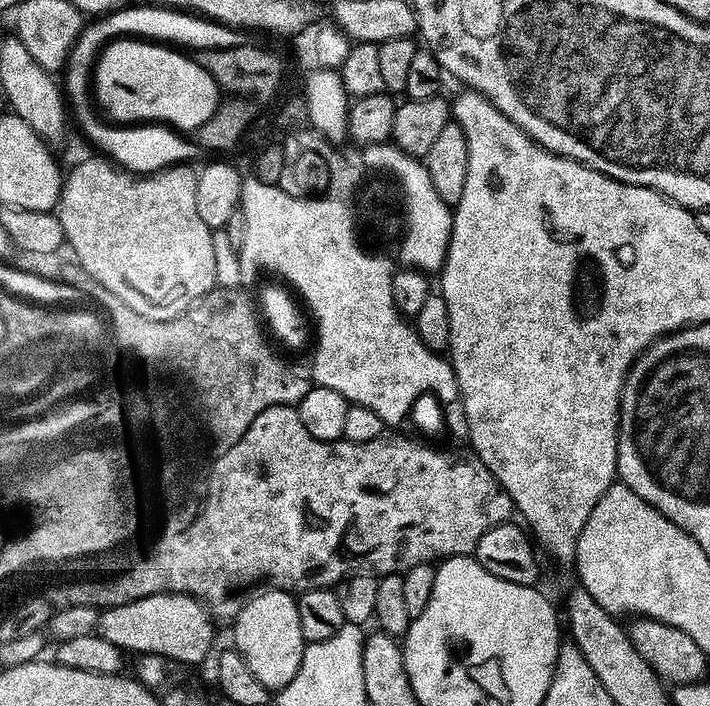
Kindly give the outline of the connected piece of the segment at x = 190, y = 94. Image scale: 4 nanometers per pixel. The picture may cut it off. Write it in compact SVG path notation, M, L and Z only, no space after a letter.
M140 38L113 40L96 63L94 95L97 105L116 122L159 122L176 130L194 130L202 126L202 122L206 122L206 118L210 118L220 105L222 93L214 78L210 78L210 74L206 74L206 70L202 70L202 66L198 66L191 55L183 56L180 52L183 51L160 42L145 42Z

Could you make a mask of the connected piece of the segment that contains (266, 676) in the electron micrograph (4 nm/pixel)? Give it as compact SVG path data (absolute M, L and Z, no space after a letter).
M264 590L253 596L256 597L245 603L231 625L232 636L236 639L234 648L242 654L246 666L250 666L262 686L279 690L294 682L294 674L298 674L298 666L302 666L306 647L302 626L298 622L296 596L279 590Z

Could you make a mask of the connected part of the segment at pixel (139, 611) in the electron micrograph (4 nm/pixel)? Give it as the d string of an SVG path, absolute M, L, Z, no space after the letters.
M176 592L148 595L137 602L105 608L96 624L96 635L118 646L121 651L164 656L173 662L198 664L210 652L214 642L214 620L199 600Z

